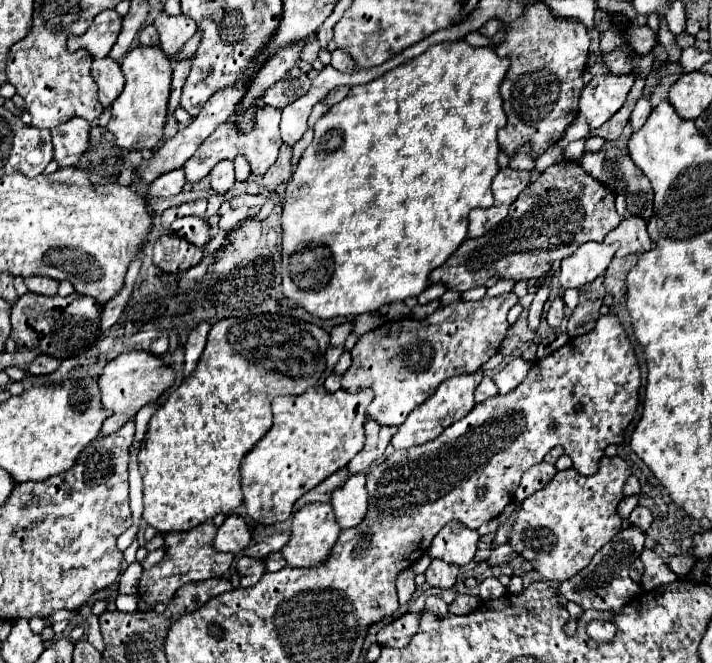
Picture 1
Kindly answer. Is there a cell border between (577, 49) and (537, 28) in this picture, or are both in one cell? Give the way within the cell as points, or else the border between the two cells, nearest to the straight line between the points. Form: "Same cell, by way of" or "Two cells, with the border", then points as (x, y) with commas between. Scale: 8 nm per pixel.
Same cell, by way of (560, 36)

